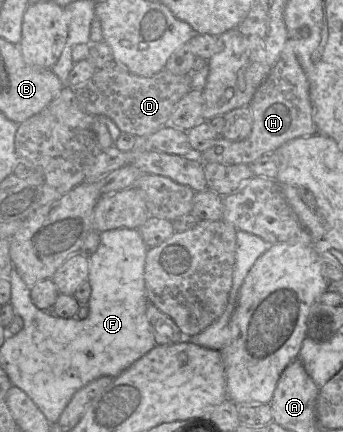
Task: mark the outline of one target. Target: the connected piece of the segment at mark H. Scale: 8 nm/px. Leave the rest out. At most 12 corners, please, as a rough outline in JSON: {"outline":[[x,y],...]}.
{"outline":[[287,39],[249,104],[250,135],[219,137],[203,164],[250,165],[318,133]]}

